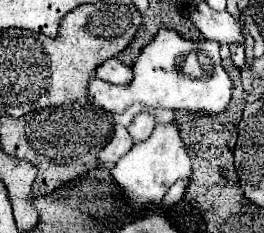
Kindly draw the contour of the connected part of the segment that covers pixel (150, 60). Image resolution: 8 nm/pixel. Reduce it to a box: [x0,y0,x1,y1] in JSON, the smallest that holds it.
[88,28,232,114]

